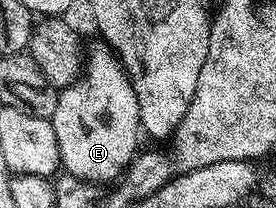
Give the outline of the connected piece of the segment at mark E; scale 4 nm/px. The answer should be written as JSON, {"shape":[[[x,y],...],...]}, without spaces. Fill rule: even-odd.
{"shape":[[[99,45],[91,55],[89,52],[85,75],[58,91],[52,122],[65,174],[74,175],[87,185],[110,185],[129,167],[139,150],[140,109],[132,81],[109,47]]]}

